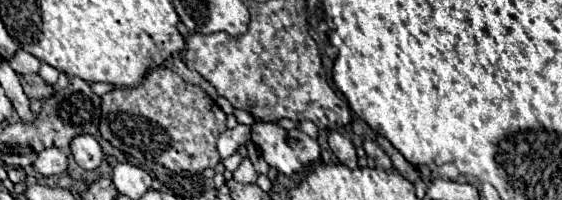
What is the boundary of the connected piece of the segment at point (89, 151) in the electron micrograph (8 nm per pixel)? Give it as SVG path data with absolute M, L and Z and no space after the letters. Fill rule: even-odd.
M82 134L76 136L70 144L72 148L72 156L78 162L78 166L82 166L84 170L96 170L102 162L104 162L104 152L100 148L100 144L90 136L90 134Z

